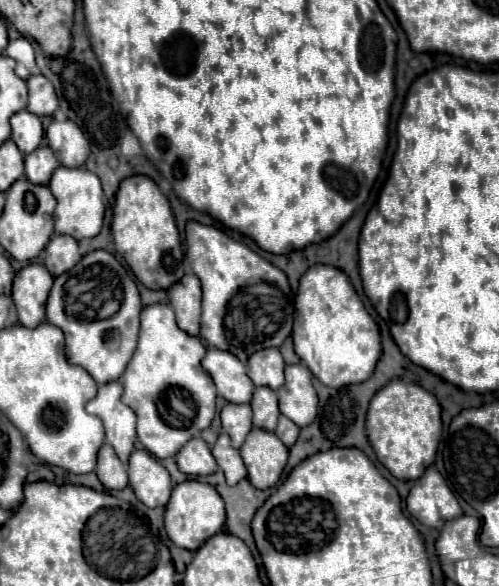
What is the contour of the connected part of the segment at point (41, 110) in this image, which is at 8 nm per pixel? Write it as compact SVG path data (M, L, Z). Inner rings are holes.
M30 75L28 77L28 111L44 117L44 115L52 115L58 109L58 97L54 93L52 83L44 77L44 75Z

